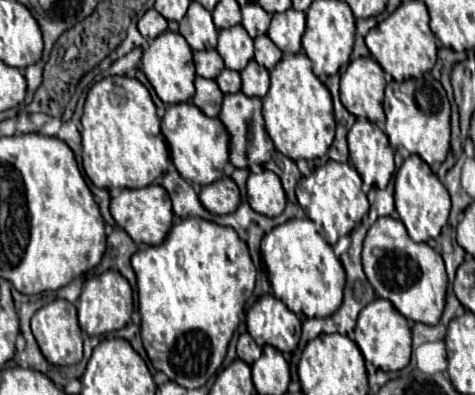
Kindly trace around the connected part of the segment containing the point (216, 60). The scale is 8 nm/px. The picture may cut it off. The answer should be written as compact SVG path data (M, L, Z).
M216 50L194 52L194 62L196 62L196 74L202 78L216 78L224 68L224 60Z

